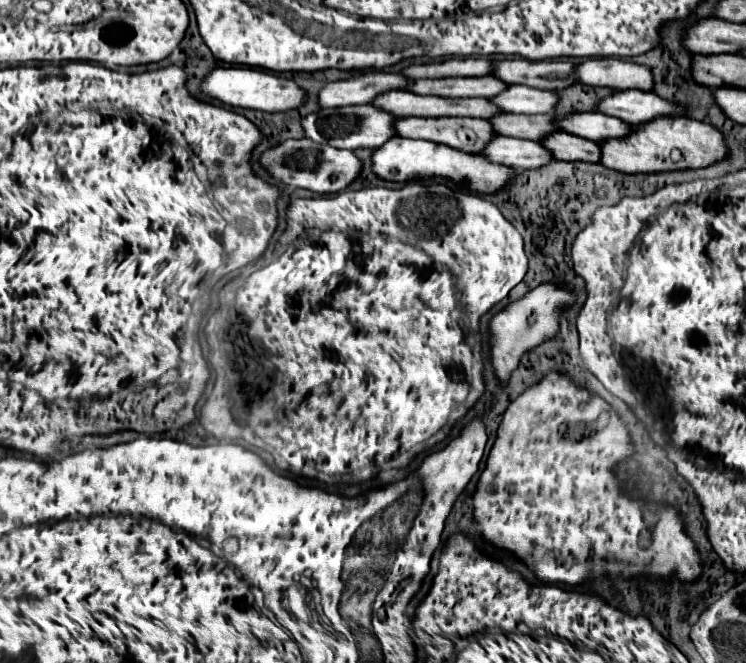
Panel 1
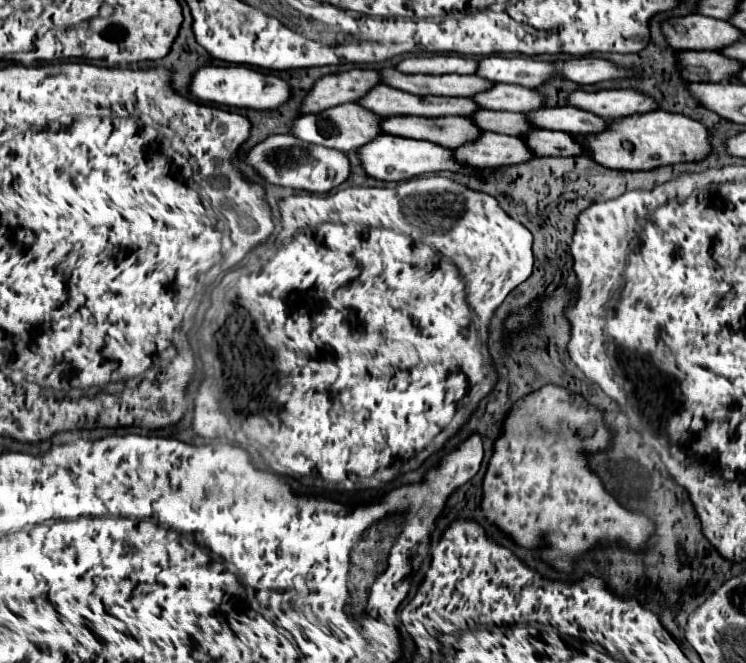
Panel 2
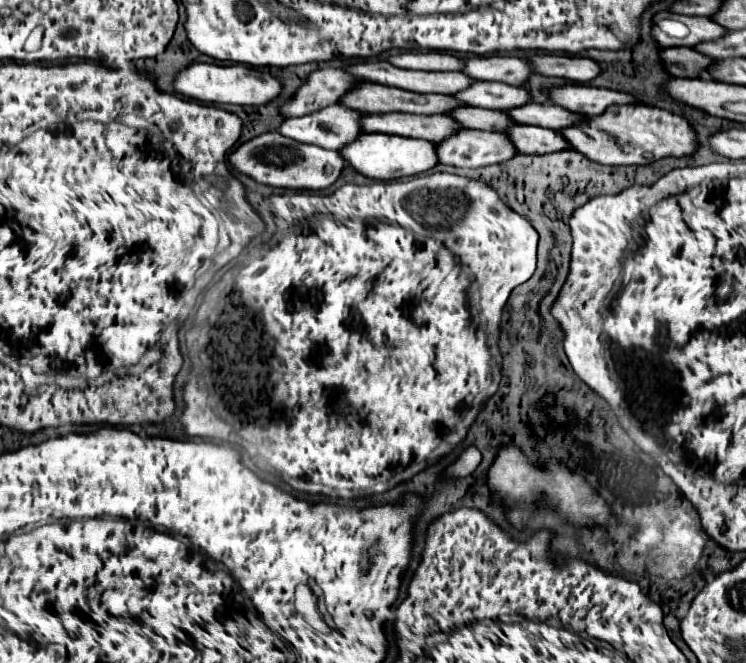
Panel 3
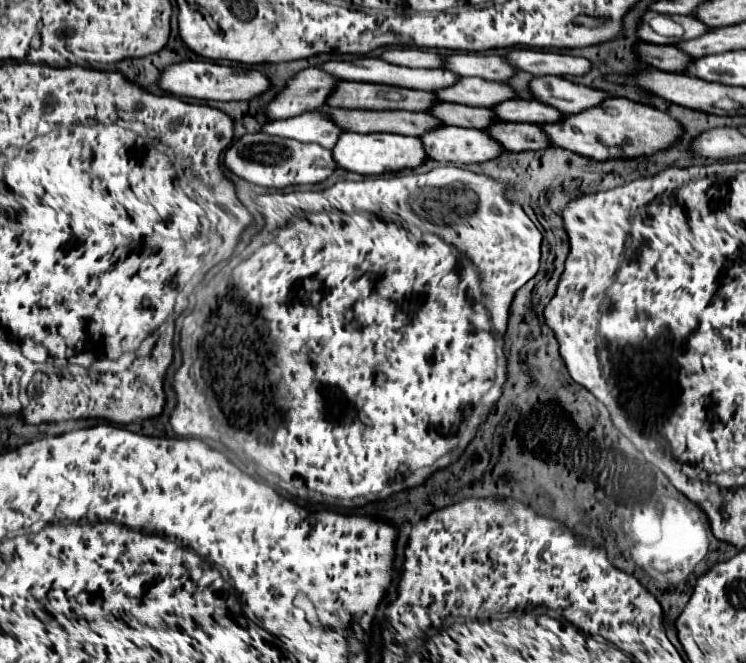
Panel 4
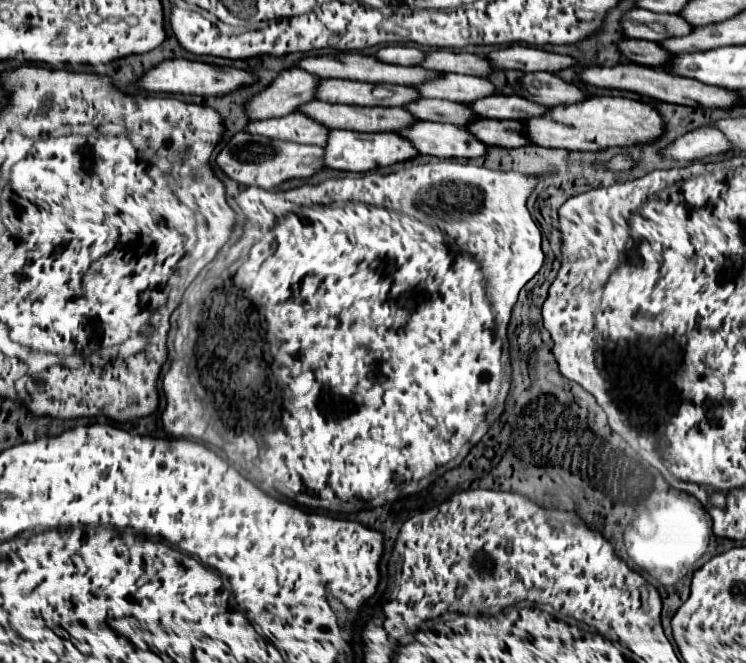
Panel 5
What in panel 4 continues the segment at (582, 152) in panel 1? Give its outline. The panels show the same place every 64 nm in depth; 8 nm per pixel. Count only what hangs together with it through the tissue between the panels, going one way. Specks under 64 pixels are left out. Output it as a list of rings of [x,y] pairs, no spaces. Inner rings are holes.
[[[494,122],[484,130],[492,140],[500,142],[504,150],[522,152],[522,150],[540,150],[548,148],[544,132],[536,124],[516,124],[516,122]]]

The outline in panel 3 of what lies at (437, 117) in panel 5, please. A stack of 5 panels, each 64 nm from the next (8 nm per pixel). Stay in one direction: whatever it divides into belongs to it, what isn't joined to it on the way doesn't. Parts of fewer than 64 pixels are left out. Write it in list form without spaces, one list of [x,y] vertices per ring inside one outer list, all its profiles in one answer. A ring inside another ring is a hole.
[[[460,106],[448,112],[448,116],[464,128],[492,130],[492,132],[504,132],[508,126],[514,124],[500,110],[486,110],[486,108],[476,108],[476,106]]]

